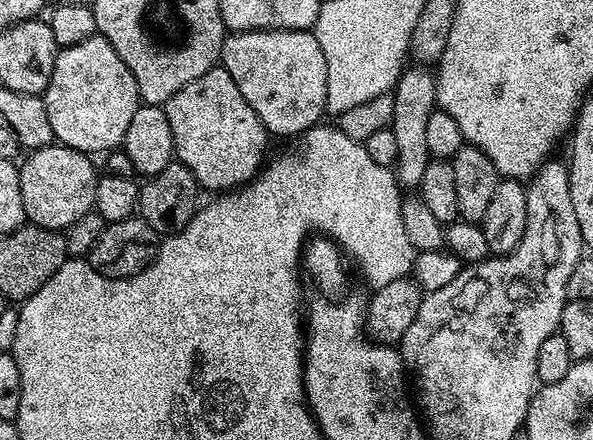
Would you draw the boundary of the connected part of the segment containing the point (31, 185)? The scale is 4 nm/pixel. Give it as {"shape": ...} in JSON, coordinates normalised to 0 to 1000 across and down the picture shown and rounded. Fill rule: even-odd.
{"shape":[[[89,327],[56,341],[46,357],[32,370],[30,384],[37,473],[52,511],[108,527],[125,509],[125,500],[138,500],[138,491],[157,484],[165,393],[155,370],[160,366],[150,352],[116,332]]]}

